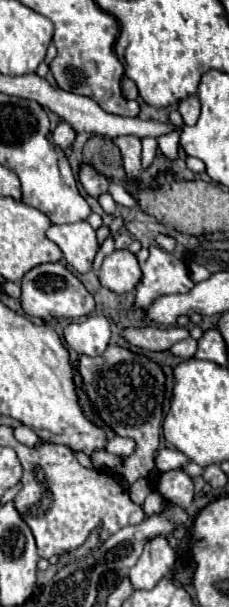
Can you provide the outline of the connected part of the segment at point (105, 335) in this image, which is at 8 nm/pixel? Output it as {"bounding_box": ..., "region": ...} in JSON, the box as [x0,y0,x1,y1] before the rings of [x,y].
{"bounding_box":[64,315,110,357],"region":[[[90,315],[80,323],[66,325],[64,339],[76,353],[96,357],[102,355],[110,341],[110,327],[104,315]]]}

